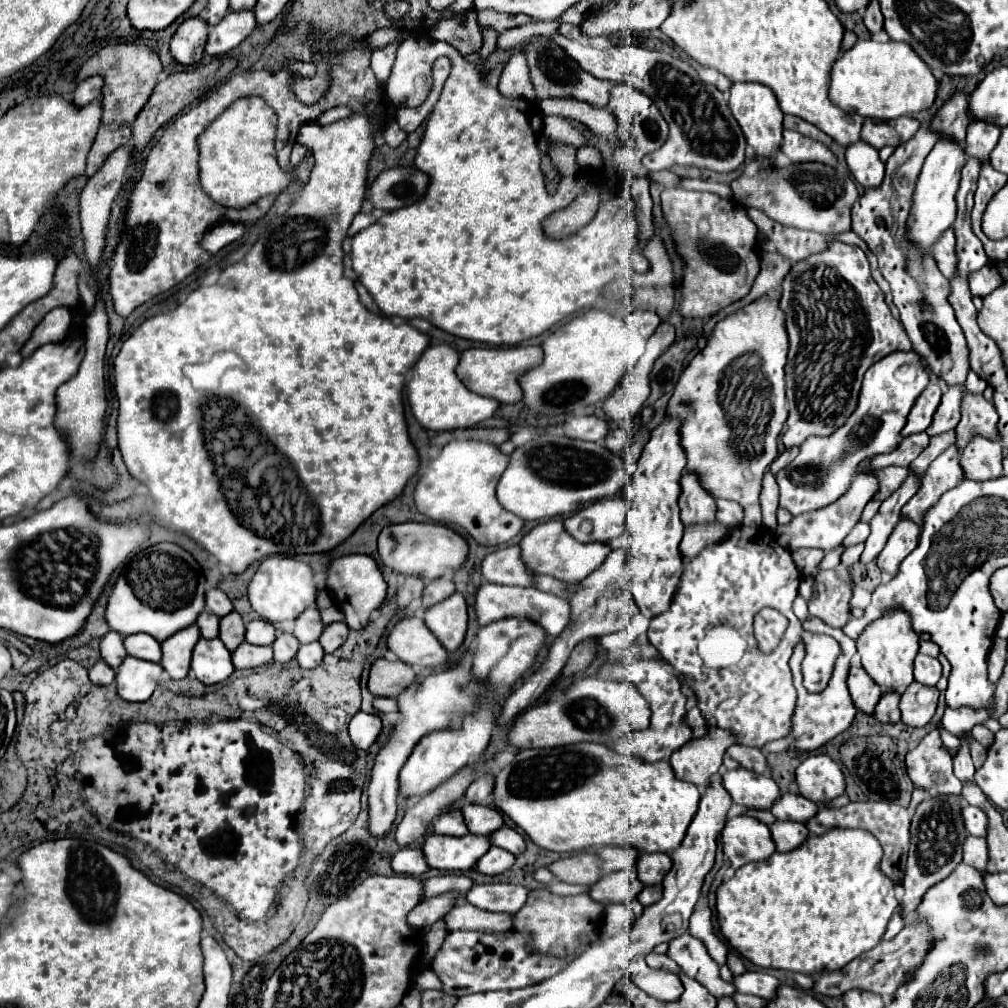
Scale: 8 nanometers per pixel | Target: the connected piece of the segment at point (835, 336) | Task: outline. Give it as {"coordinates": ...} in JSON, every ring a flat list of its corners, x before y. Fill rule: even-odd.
{"coordinates":[[832,243,828,251,812,255,792,267,782,283,780,307,786,313,786,329,790,337,790,351,786,363,786,397,788,397,788,431,782,441,786,447,800,447,810,435,832,435,858,405,862,377,870,365,890,355,890,351,912,349,910,337,900,319,892,317,884,301,884,291,872,279,866,253,856,245]]}

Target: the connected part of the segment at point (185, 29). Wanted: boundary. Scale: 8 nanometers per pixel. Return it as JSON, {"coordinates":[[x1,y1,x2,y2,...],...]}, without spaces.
{"coordinates":[[198,17,186,19,170,41,172,57,182,65,198,63,204,55,206,35,208,35,208,25,202,19]]}

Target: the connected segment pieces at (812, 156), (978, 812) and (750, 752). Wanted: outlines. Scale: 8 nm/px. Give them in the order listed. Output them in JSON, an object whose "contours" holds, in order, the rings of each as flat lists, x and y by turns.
{"contours":[[[790,129,782,131,780,151,792,163,818,161,818,163,826,163,826,165,836,165,836,157,826,145,822,145,816,139,810,139,806,135,800,135,798,131,790,131]],[[966,807,962,811,966,819,966,829,974,837,986,837,988,833,988,815,980,807]],[[732,745,728,749,728,755,738,761,744,769,750,769,750,771,756,771,756,773,764,773,768,771,768,765,766,765,766,757,760,749,756,747,746,747,746,745]]]}

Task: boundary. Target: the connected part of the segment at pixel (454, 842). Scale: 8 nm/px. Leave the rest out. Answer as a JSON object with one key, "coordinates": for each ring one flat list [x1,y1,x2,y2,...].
{"coordinates":[[428,835,422,853,428,867,440,871,466,871,476,865,476,861,490,849,490,841,480,835,448,837,448,835]]}

